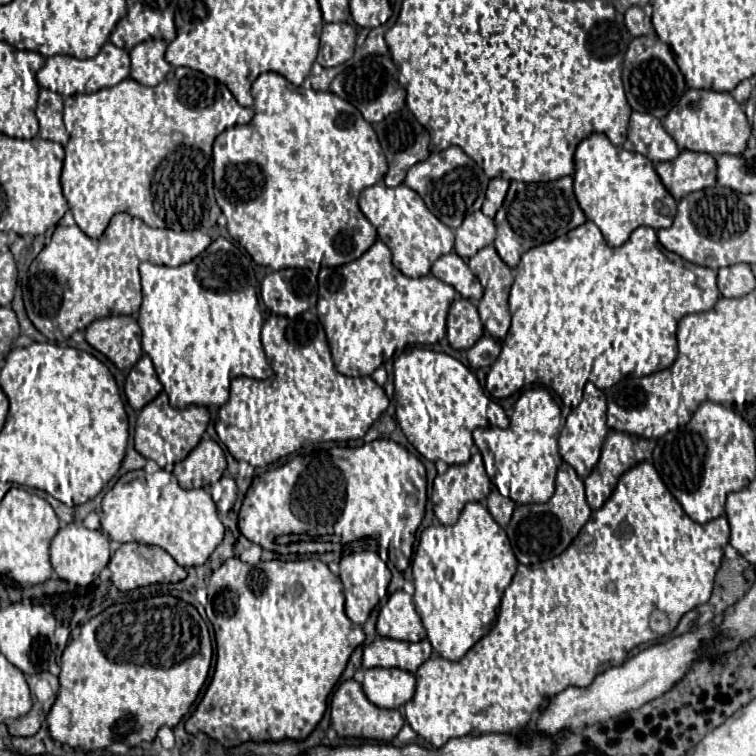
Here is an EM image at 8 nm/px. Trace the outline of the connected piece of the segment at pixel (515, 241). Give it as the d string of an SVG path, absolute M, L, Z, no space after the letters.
M562 177L550 183L512 181L502 207L494 217L498 231L494 247L508 267L516 267L524 251L566 235L568 231L580 227L584 221L586 217L572 191L572 177Z

